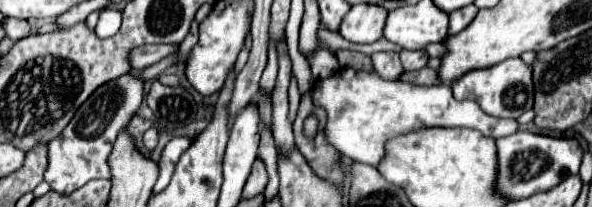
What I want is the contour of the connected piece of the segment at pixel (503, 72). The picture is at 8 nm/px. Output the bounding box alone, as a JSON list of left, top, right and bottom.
[451,58,533,118]

